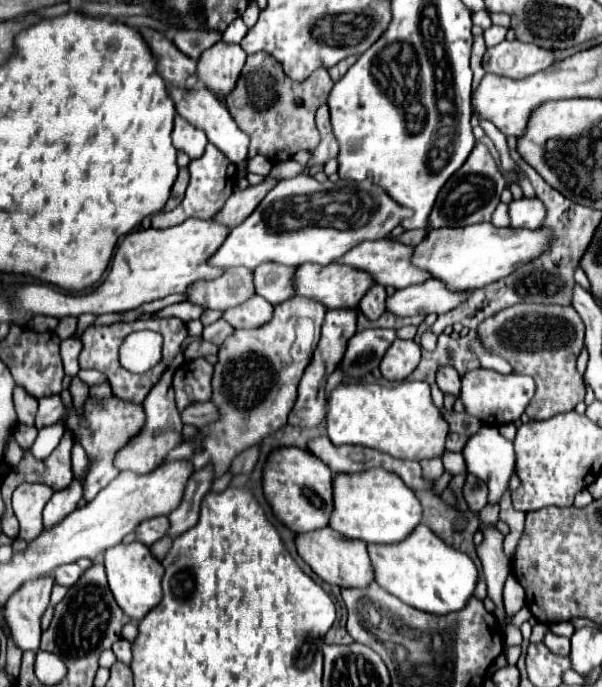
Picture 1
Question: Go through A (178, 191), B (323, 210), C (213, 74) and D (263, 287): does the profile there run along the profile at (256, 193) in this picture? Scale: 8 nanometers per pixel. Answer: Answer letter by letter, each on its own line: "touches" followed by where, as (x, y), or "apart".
A: apart
B: touches (257, 206)
C: apart
D: apart

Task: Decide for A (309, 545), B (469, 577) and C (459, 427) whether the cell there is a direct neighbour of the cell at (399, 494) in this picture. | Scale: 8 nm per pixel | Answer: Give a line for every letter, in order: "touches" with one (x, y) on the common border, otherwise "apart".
A: touches (347, 537)
B: touches (396, 541)
C: apart

